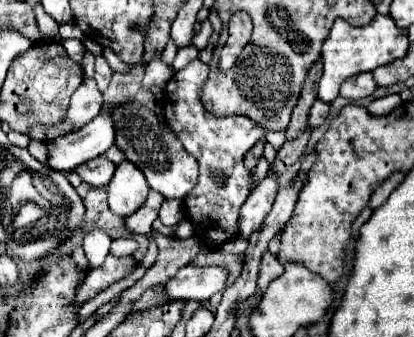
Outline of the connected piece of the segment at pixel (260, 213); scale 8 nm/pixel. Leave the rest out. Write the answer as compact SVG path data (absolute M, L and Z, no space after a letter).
M266 144L266 148L264 148L264 158L270 162L270 170L268 170L266 178L250 192L248 200L240 208L238 224L240 224L240 236L242 238L250 238L250 234L260 228L260 224L268 216L268 210L272 208L272 202L274 202L276 192L278 192L278 176L272 168L274 158L276 158L276 150L270 144Z

